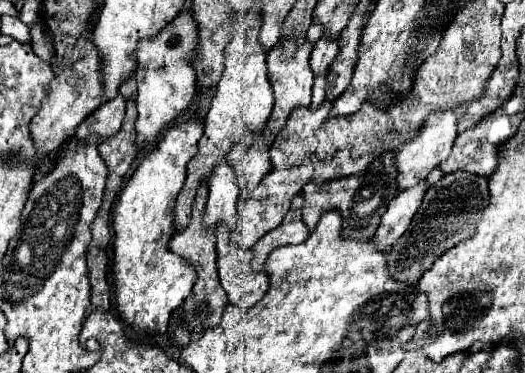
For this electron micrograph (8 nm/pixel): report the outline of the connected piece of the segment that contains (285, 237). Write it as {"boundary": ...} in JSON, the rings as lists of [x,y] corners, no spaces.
{"boundary":[[[295,195],[293,203],[291,203],[291,209],[285,215],[283,223],[277,229],[269,231],[261,241],[255,243],[255,247],[253,247],[255,257],[251,261],[251,267],[255,271],[263,269],[263,263],[265,263],[267,255],[275,247],[287,245],[287,243],[303,243],[305,237],[309,237],[309,227],[305,225],[305,221],[301,217],[301,209],[303,209],[303,195]]]}

